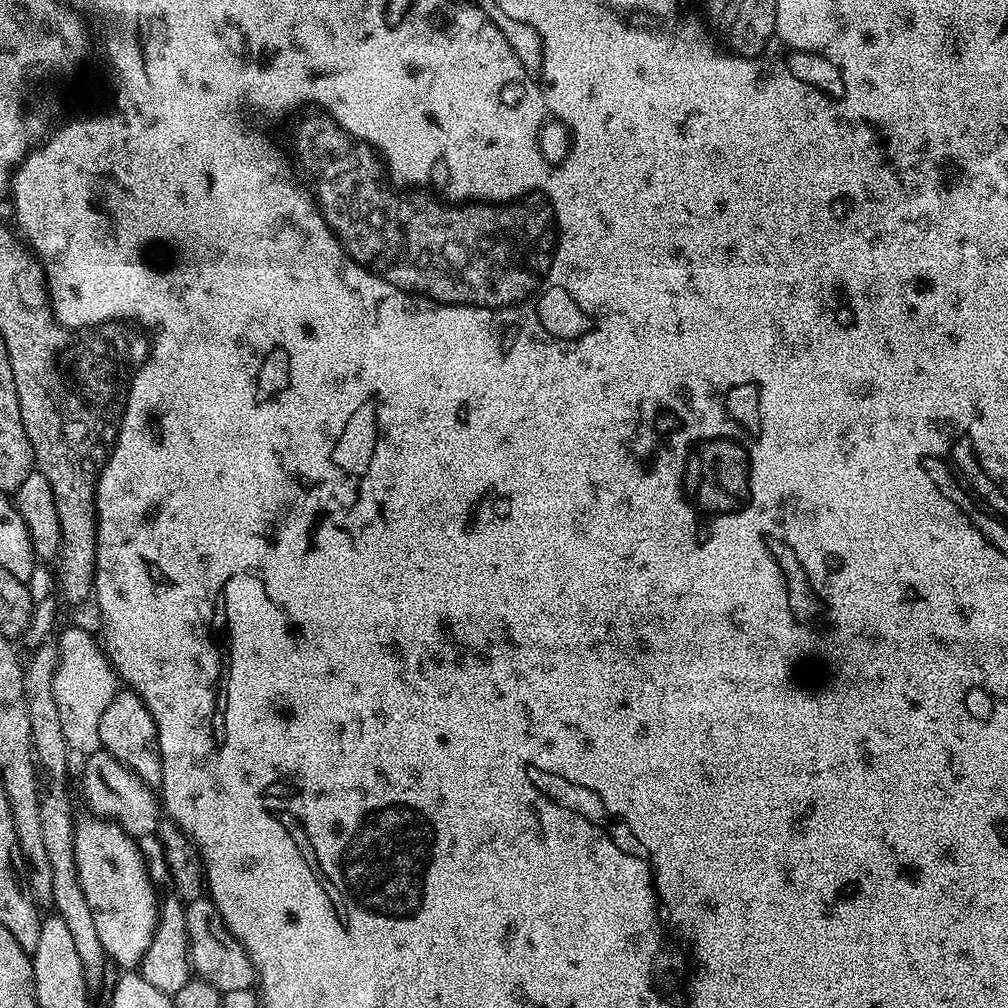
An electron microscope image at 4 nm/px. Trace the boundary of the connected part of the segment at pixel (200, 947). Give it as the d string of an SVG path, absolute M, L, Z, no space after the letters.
M210 898L187 901L182 926L188 935L188 962L191 971L210 986L217 988L221 994L244 992L253 987L255 972L248 955L240 943L228 933L228 926L218 914Z

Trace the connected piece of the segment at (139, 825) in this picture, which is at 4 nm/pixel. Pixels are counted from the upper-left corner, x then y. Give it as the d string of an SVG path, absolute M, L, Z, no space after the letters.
M97 750L87 757L84 773L80 776L80 792L88 803L87 811L102 820L119 824L123 832L133 838L148 836L157 831L162 823L162 804L157 793L147 783L122 766L111 754Z

